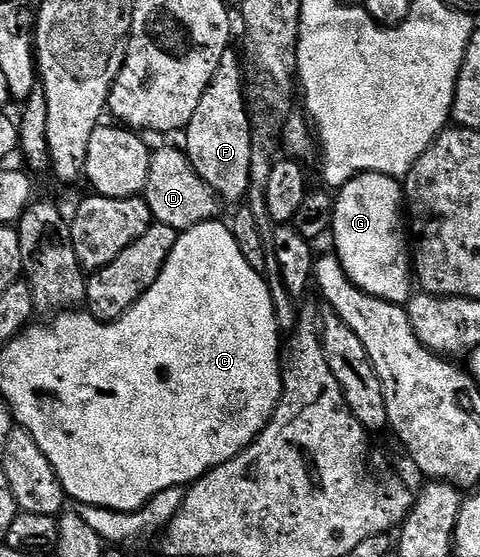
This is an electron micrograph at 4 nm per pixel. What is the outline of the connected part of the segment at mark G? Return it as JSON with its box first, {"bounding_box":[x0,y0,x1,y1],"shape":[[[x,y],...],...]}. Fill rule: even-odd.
{"bounding_box":[331,173,415,305],"shape":[[[361,173],[358,177],[352,177],[344,187],[336,190],[335,200],[333,202],[333,228],[331,230],[331,238],[333,237],[334,246],[332,245],[332,248],[336,252],[339,263],[343,263],[343,271],[347,271],[347,279],[351,279],[351,283],[355,283],[355,287],[367,291],[367,295],[375,295],[387,303],[395,303],[396,305],[405,305],[415,293],[415,274],[411,260],[411,245],[407,240],[407,217],[403,212],[405,208],[405,191],[402,182],[396,177],[388,177],[382,173]]]}

